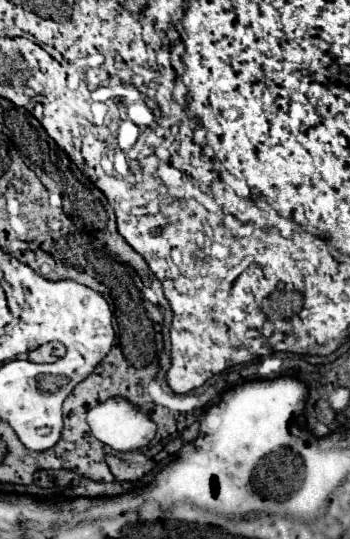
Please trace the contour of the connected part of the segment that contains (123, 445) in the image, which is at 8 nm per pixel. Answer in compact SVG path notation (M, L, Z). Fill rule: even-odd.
M120 396L109 398L98 404L87 414L87 423L96 440L108 442L108 446L116 452L134 452L150 444L150 440L156 434L156 424L142 414L138 408L134 408L130 402Z

